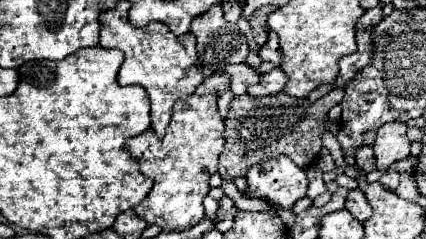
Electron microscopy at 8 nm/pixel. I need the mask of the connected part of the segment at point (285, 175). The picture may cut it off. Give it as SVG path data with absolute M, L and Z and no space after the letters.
M278 157L256 165L248 171L248 195L264 199L268 203L278 203L284 209L292 209L298 199L306 195L308 177L306 171L294 165L288 157Z

